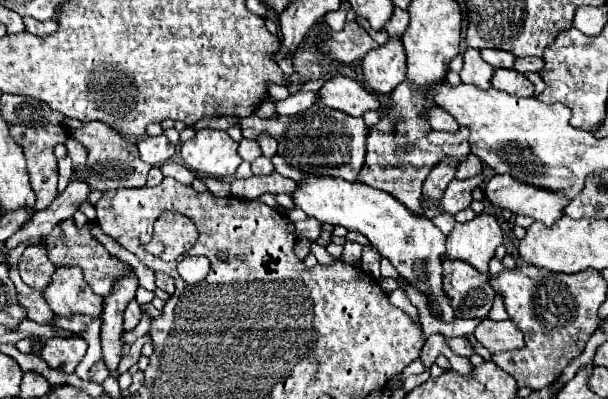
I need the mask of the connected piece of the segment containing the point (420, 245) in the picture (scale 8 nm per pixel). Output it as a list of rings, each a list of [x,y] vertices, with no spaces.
[[[306,177],[304,181],[300,181],[292,199],[296,207],[300,207],[308,217],[318,219],[320,223],[342,225],[348,231],[366,235],[368,241],[380,251],[380,255],[396,267],[400,277],[406,279],[416,291],[426,295],[430,311],[436,319],[444,323],[456,319],[454,309],[450,307],[450,297],[446,295],[442,285],[442,255],[446,235],[428,217],[412,213],[390,193],[366,187],[360,181],[346,183],[344,179],[330,177]]]

